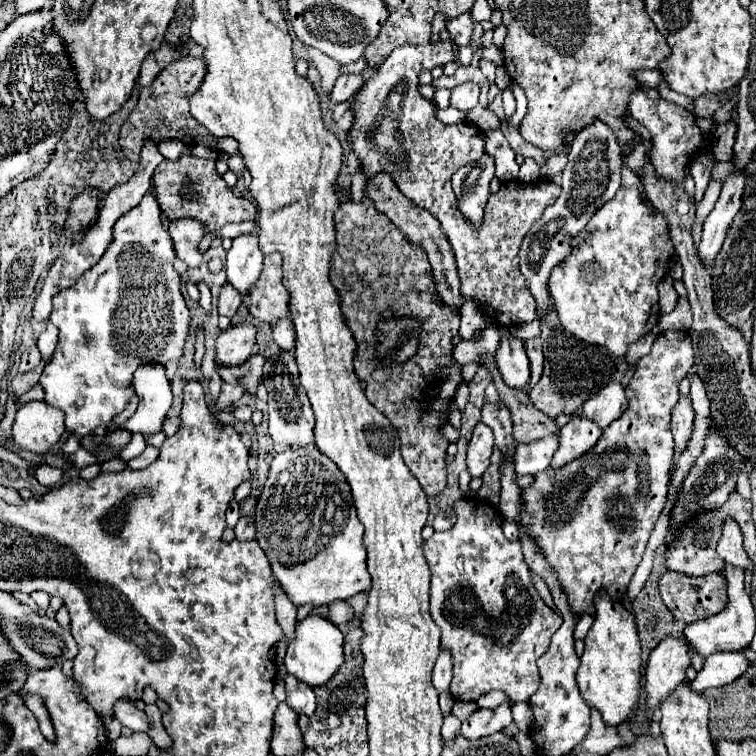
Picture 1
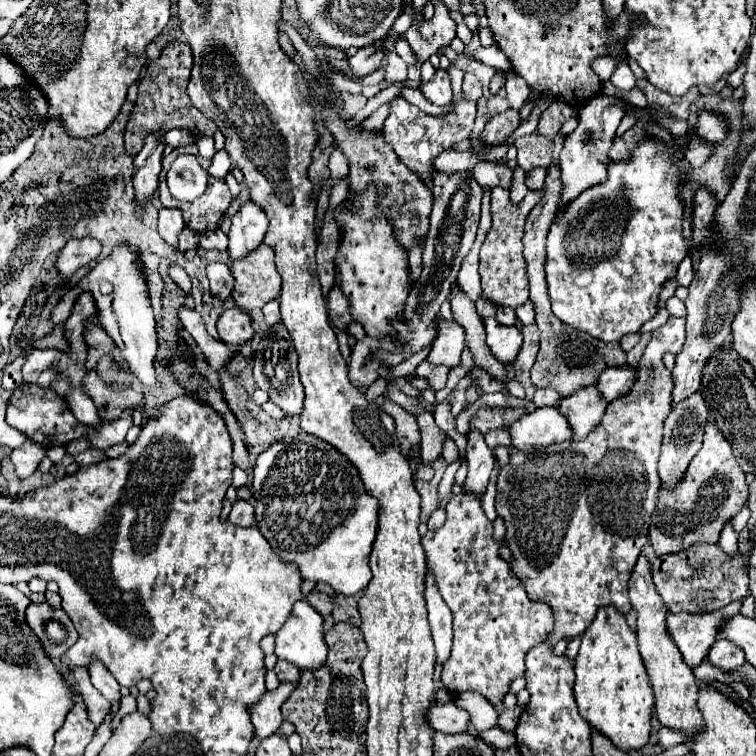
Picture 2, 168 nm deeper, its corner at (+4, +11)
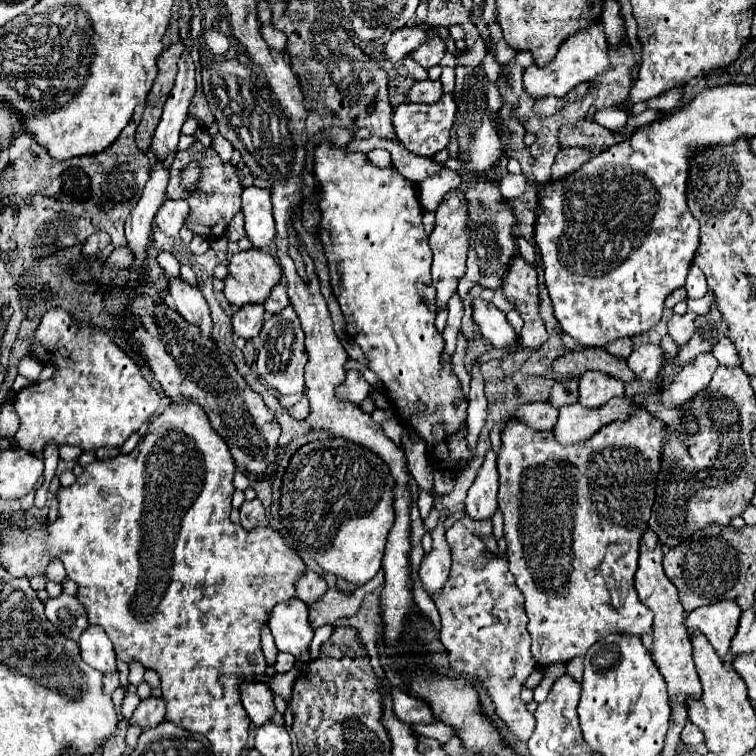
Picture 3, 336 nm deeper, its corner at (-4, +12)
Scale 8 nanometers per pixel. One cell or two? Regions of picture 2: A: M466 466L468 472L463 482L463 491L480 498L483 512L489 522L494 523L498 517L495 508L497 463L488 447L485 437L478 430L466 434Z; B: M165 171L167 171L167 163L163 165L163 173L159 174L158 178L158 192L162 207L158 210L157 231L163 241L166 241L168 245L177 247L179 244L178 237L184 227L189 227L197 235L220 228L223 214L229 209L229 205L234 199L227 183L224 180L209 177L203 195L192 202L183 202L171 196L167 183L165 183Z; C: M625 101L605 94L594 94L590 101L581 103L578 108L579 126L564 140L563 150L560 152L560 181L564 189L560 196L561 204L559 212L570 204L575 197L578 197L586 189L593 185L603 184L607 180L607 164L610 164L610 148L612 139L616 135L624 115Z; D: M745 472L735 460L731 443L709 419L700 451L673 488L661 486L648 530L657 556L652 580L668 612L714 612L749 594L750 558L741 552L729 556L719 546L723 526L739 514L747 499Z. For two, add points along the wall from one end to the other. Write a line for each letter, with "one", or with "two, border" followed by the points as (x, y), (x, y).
A: two, border (496, 471), (490, 475), (481, 498)
B: two, border (162, 207), (177, 207), (185, 226)
C: one
D: two, border (717, 543), (698, 542), (680, 551), (657, 556)

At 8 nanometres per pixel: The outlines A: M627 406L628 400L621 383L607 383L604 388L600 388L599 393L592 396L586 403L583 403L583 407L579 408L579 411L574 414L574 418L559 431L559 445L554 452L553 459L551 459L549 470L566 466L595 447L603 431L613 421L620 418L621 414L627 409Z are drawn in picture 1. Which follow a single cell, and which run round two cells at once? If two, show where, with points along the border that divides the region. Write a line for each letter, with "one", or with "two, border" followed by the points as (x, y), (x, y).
A: two, border (574, 414), (587, 417), (603, 430)

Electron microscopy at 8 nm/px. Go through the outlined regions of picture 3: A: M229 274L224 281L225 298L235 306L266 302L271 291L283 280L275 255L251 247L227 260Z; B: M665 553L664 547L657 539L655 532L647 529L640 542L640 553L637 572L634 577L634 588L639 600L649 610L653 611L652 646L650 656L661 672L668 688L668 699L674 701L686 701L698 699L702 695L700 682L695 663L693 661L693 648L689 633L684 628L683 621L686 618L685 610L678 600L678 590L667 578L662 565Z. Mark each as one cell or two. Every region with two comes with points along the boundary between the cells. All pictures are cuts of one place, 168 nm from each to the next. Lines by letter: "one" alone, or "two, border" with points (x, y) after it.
A: one
B: one

